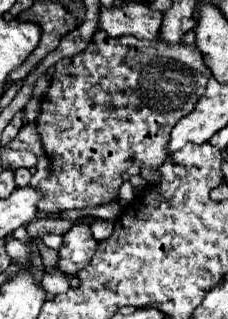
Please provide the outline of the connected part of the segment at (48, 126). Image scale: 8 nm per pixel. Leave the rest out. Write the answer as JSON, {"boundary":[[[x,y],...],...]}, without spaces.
{"boundary":[[[97,30],[83,52],[55,64],[51,86],[47,96],[41,100],[37,132],[51,162],[51,176],[37,186],[45,192],[45,198],[37,208],[47,214],[59,214],[69,208],[105,206],[117,200],[123,172],[129,166],[147,166],[157,170],[169,158],[167,144],[173,126],[193,112],[209,78],[209,68],[195,46],[167,42],[125,44],[121,38],[111,38],[107,32]]]}

